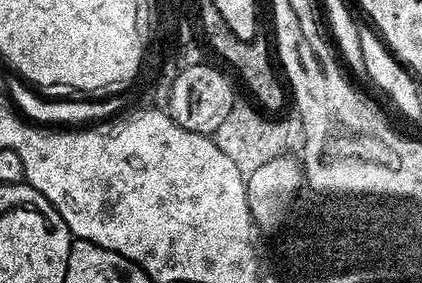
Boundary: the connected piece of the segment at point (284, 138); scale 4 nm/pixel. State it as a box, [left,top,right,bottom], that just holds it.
[212,102,305,176]

